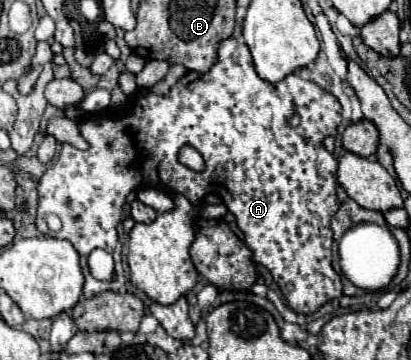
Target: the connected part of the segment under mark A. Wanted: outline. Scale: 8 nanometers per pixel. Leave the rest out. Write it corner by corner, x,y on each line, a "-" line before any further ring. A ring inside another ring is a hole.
227,37
219,43
217,63
207,73
187,71
169,91
167,97
159,97
147,89
141,89
127,99
125,107
109,109
105,115
97,115
81,121
79,133
91,147
79,151
71,145
63,145
57,163
53,163
37,183
39,205
37,205
37,229
53,239
67,239
81,255
81,269
85,275
83,295
89,299
105,291
123,291
128,279
122,265
122,243
117,226
121,222
121,207
125,197
141,187
153,187
163,193
185,195
193,205
199,205
207,195
217,195
223,205
235,215
237,227
245,235
245,245
253,251
253,263
267,267
287,299
289,309
297,315
311,315
325,303
343,295
341,277
331,267
331,245
333,231
329,227
331,217
339,209
337,201
337,159
323,147
327,135
335,135
341,125
339,101
315,85
297,75
287,75
279,83
267,83
259,79
251,65
251,53
243,41
-
297,95
297,111
301,117
299,127
289,127
287,117
293,111
-
183,145
195,147
205,159
205,171
195,173
193,169
177,161
177,153
-
55,213
63,221
61,231
47,229
45,215
-
93,249
105,249
115,259
115,279
97,281
87,269
87,255

